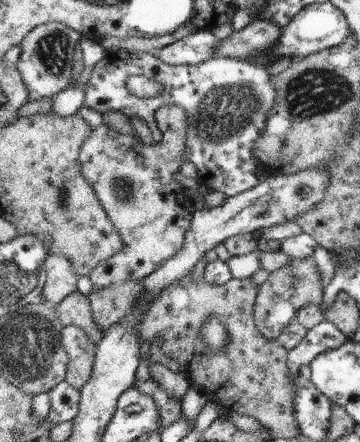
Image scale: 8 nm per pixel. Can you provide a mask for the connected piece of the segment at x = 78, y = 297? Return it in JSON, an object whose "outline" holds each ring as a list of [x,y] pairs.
{"outline":[[[73,292],[68,298],[63,299],[62,302],[57,305],[57,311],[60,312],[61,321],[63,321],[65,325],[79,326],[94,345],[101,342],[104,334],[100,328],[94,324],[89,300],[86,296],[83,296],[81,292]]]}

